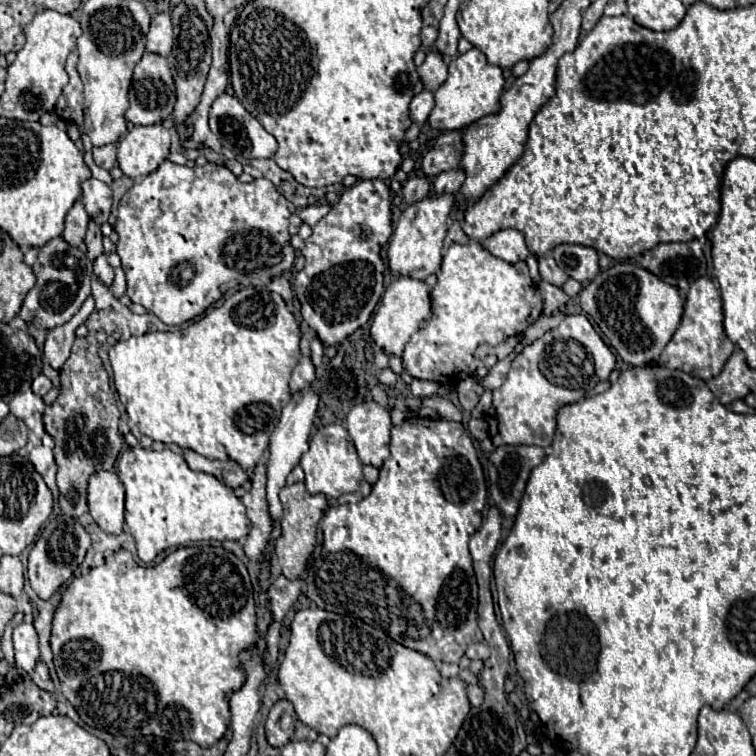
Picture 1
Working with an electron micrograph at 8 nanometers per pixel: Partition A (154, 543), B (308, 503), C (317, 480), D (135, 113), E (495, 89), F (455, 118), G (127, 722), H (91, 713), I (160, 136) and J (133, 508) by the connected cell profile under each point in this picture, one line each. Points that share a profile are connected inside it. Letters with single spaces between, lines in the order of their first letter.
A J
B
C
D
E F
G H
I

